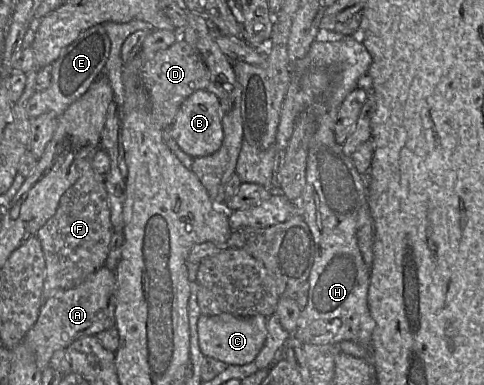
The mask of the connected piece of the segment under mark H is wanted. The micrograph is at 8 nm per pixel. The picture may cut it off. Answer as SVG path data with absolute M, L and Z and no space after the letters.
M359 34L351 36L351 37L343 37L341 40L336 41L315 41L307 54L297 61L292 68L292 74L298 74L299 76L299 84L300 90L295 98L296 100L296 108L301 106L301 112L304 109L311 109L317 119L317 129L312 137L309 148L308 148L308 156L307 156L307 163L306 163L306 184L302 195L298 200L295 200L297 207L299 208L299 212L303 215L305 222L307 223L313 239L315 243L315 256L313 265L309 274L308 282L310 285L309 293L308 293L308 300L305 307L301 308L300 315L297 322L297 329L295 332L295 337L302 343L302 344L315 344L315 345L325 345L325 344L339 344L342 341L352 341L365 350L368 351L371 359L370 361L373 363L372 360L372 333L375 327L375 322L370 314L369 306L368 306L368 288L370 283L370 267L365 263L362 253L358 246L357 236L356 236L356 225L357 225L357 218L358 212L360 207L367 202L367 178L365 175L360 174L356 169L352 157L347 156L344 154L342 150L342 145L338 144L335 140L334 134L334 127L337 120L338 110L344 101L344 99L356 88L364 87L368 89L368 84L366 84L366 76L368 73L368 69L372 63L372 57L361 41L361 37Z

